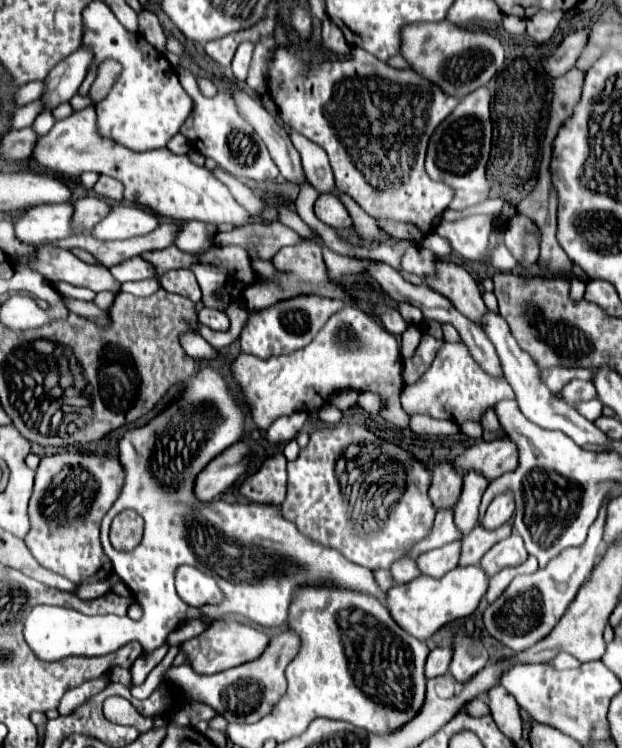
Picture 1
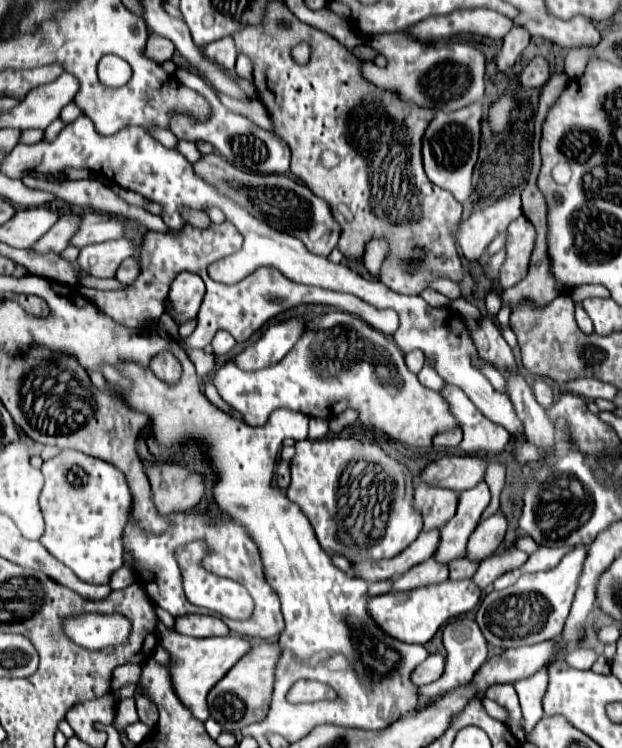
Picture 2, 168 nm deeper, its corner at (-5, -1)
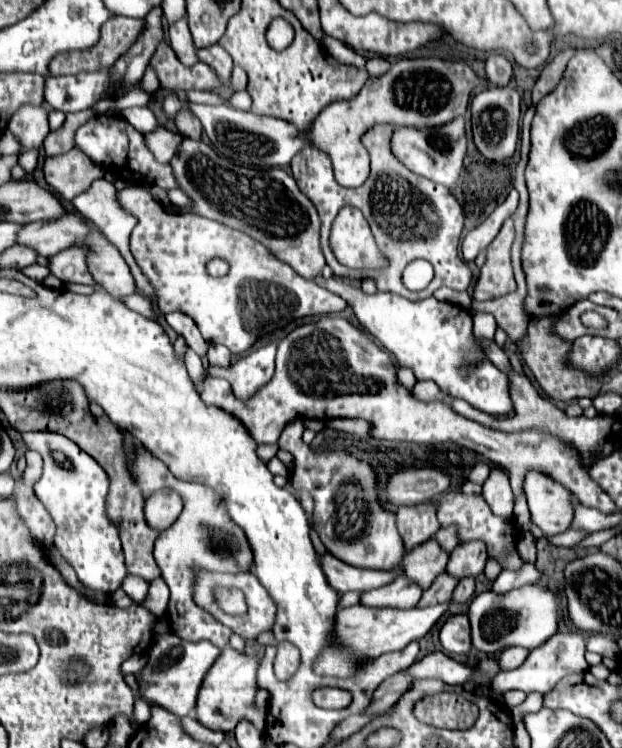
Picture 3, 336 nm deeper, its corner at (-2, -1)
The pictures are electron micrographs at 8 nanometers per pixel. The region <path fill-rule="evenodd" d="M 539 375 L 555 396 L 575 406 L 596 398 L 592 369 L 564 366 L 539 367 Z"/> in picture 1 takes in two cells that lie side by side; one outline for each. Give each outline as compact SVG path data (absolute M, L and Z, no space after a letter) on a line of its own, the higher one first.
M564 366L539 367L539 375L547 387L559 396L565 385L573 379L593 382L594 373L592 369L568 368Z
M573 379L565 385L558 397L575 406L578 402L586 402L596 398L595 385L592 382Z

